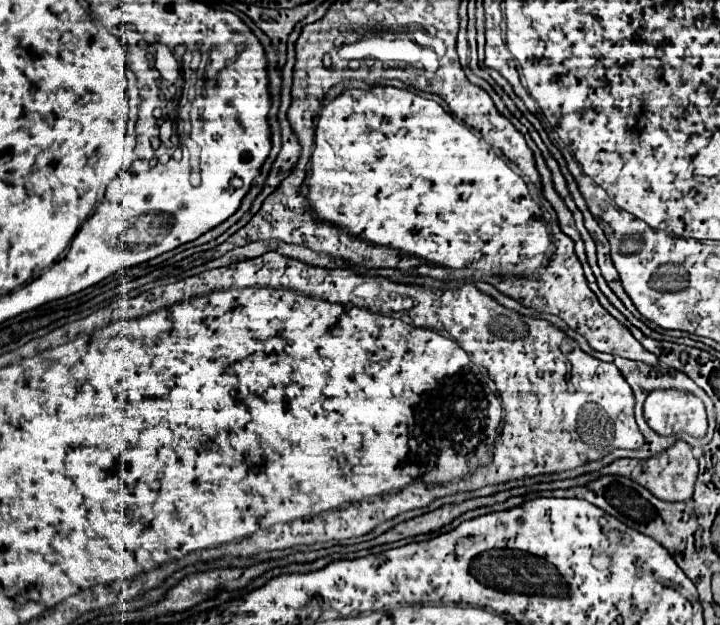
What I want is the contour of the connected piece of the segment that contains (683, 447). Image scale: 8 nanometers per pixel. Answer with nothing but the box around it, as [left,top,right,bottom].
[587,440,699,502]

